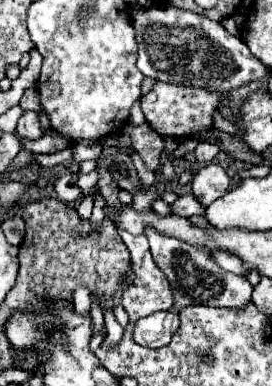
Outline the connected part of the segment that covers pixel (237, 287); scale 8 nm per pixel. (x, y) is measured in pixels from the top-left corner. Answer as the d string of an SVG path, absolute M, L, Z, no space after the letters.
M146 227L144 235L150 241L150 251L160 267L160 271L168 277L172 295L174 295L174 309L190 307L190 305L210 305L210 307L242 307L242 303L250 301L252 285L246 277L234 275L224 271L214 259L208 247L194 247L184 239L170 237L158 233L154 227Z

